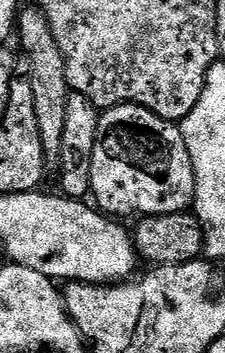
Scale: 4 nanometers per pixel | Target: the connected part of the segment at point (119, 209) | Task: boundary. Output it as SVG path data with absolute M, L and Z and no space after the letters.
M123 103L120 107L107 108L101 114L98 121L98 137L94 141L94 157L92 158L90 177L92 178L91 198L93 200L96 198L94 200L95 206L109 217L124 217L120 215L136 214L136 216L147 217L149 215L169 215L179 211L188 211L193 206L196 197L196 174L194 173L194 165L190 161L190 149L186 149L183 130L177 124L168 123L162 117L150 113L150 109L139 107L133 103Z

